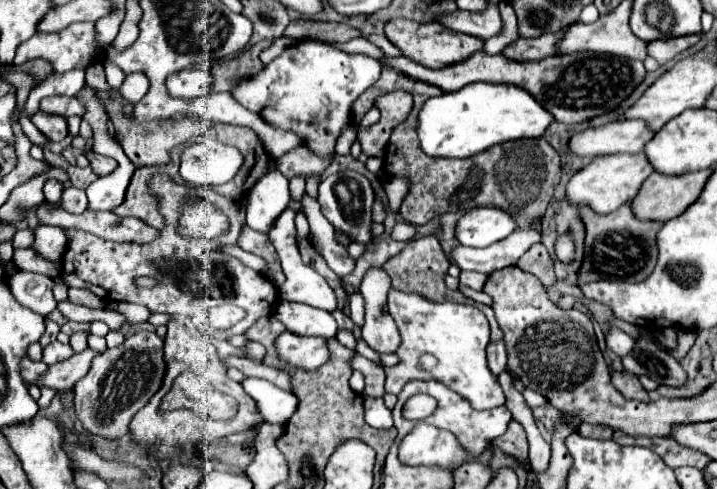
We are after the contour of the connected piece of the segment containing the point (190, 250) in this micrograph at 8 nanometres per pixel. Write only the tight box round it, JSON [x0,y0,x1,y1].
[63,176,279,340]

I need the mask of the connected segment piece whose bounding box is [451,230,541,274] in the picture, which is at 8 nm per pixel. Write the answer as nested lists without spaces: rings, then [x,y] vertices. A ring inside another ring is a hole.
[[[519,230],[489,248],[467,248],[459,244],[451,250],[451,258],[461,270],[475,270],[489,274],[509,264],[517,264],[521,254],[535,242],[541,242],[539,232]]]

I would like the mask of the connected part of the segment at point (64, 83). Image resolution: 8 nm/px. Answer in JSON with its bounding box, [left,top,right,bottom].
[27,68,85,116]

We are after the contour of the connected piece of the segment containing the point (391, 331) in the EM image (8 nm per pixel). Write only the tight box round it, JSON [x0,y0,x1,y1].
[359,268,399,352]

